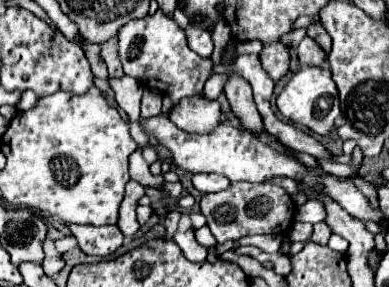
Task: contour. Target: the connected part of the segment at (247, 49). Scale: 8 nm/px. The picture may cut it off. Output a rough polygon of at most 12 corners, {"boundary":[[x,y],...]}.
{"boundary":[[245,41],[237,45],[237,55],[261,53],[261,41]]}

